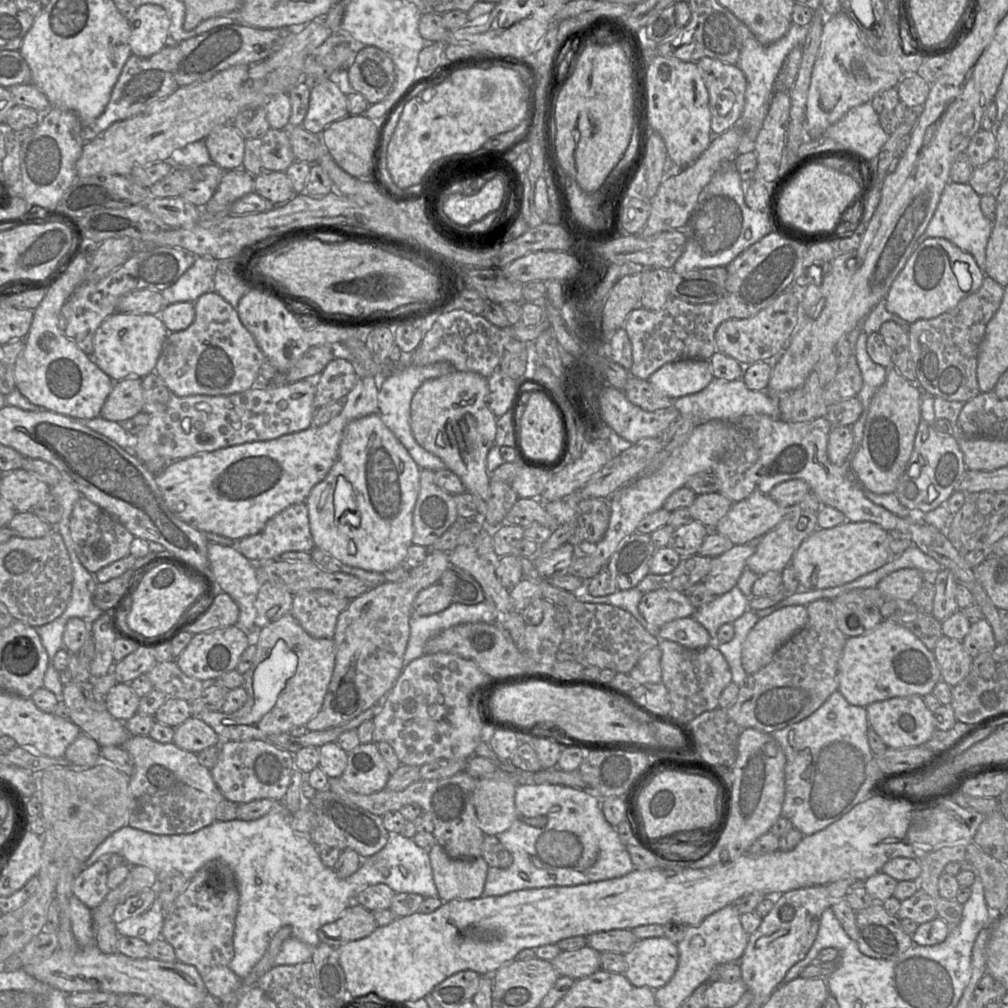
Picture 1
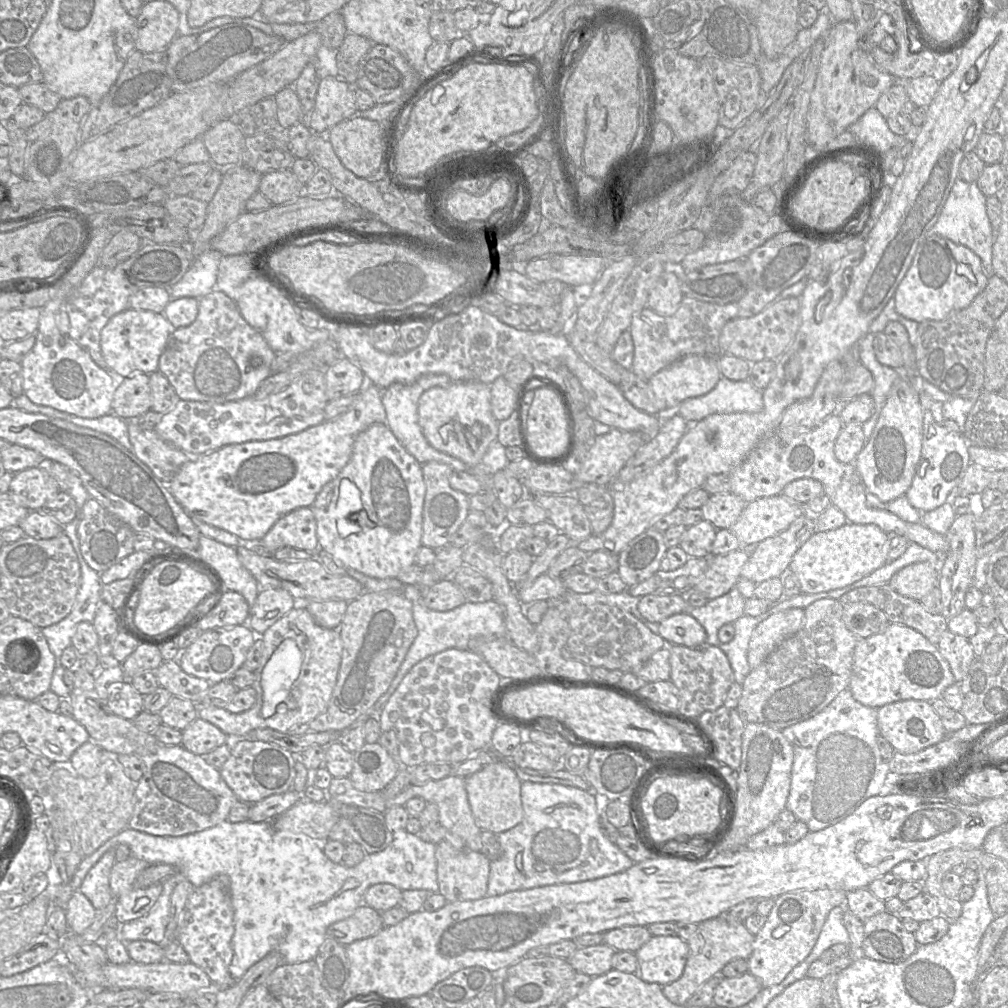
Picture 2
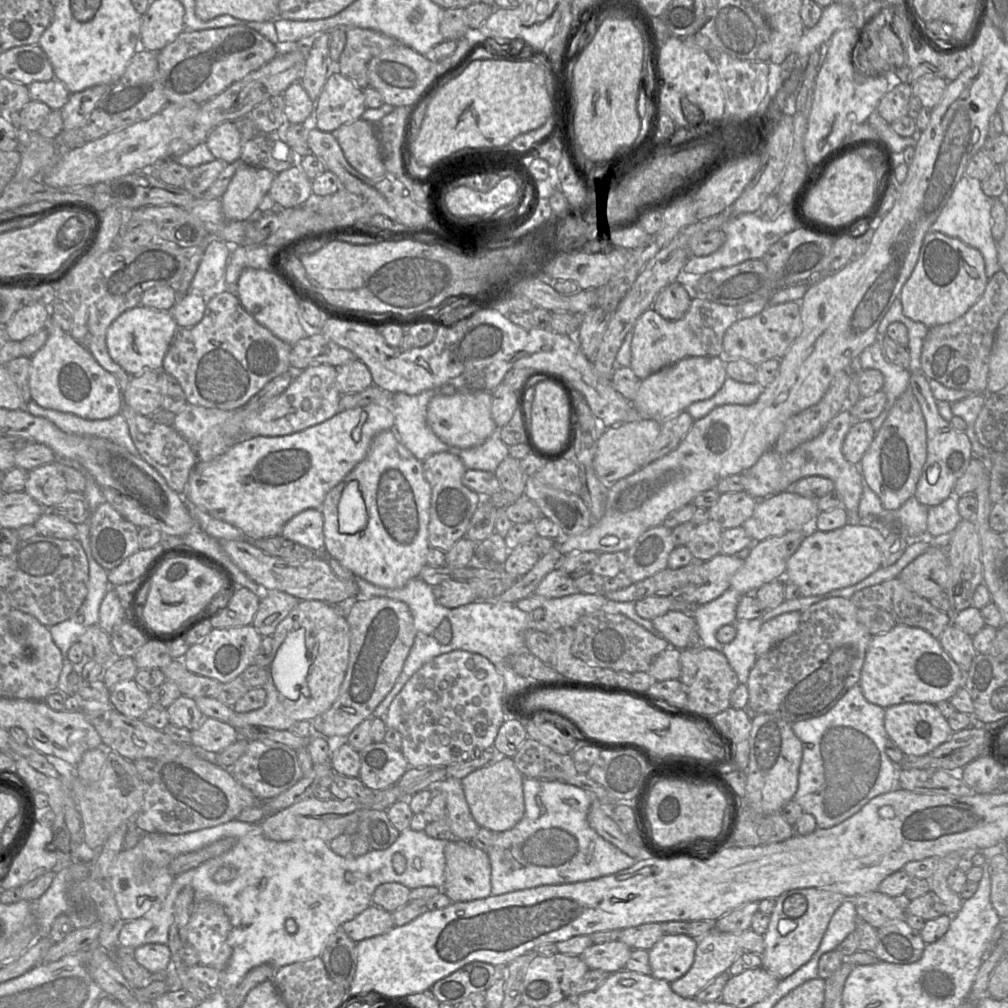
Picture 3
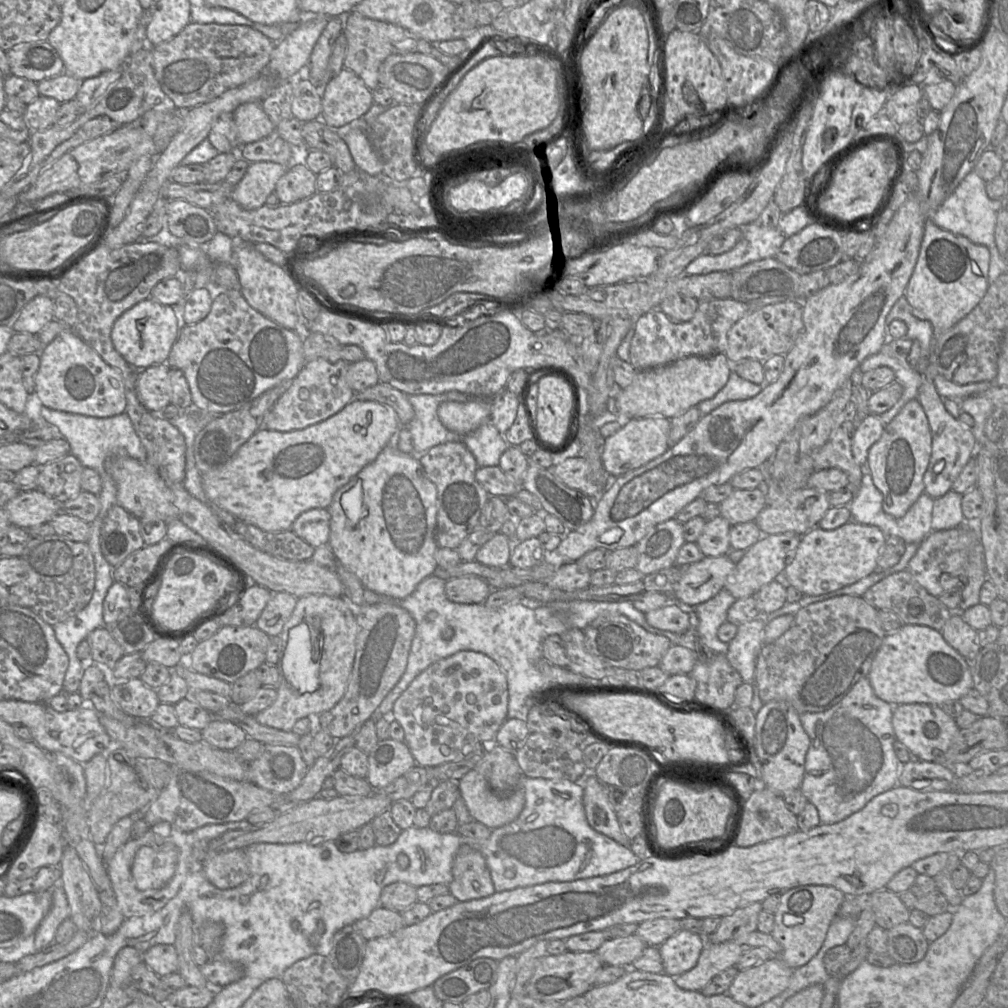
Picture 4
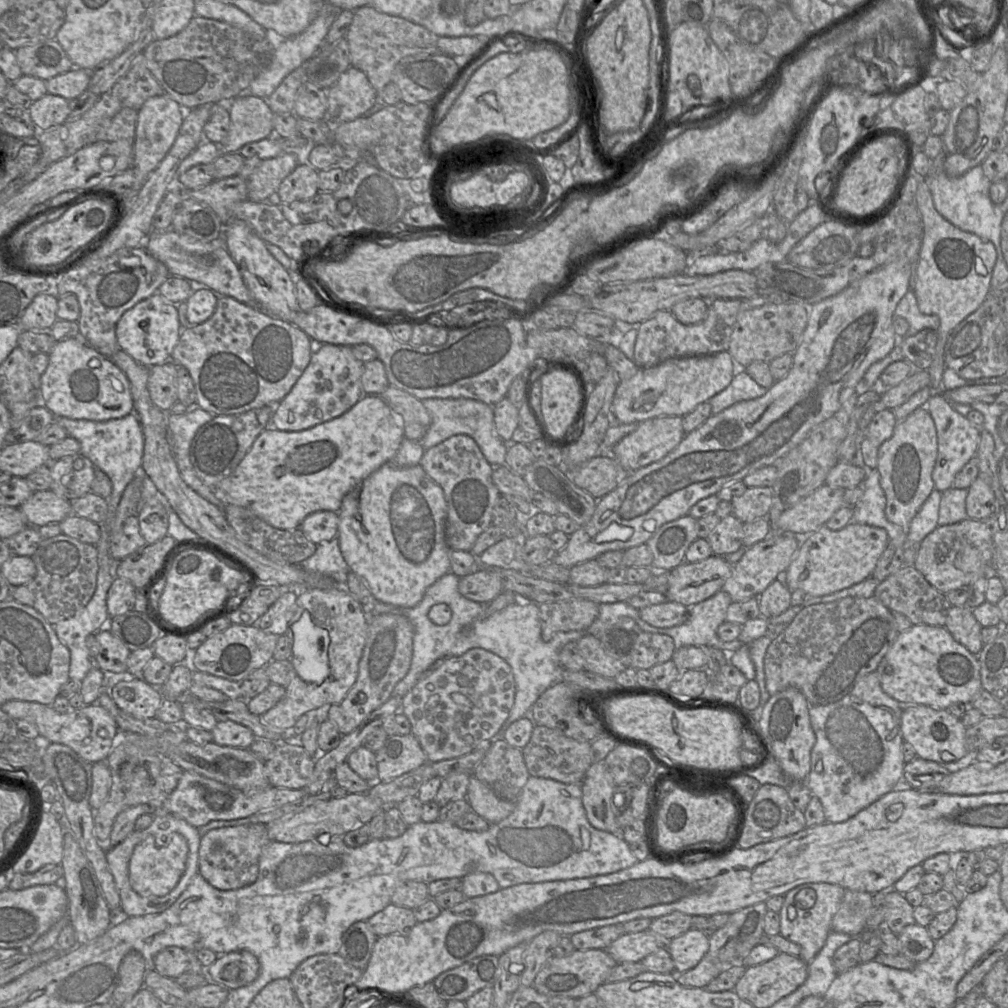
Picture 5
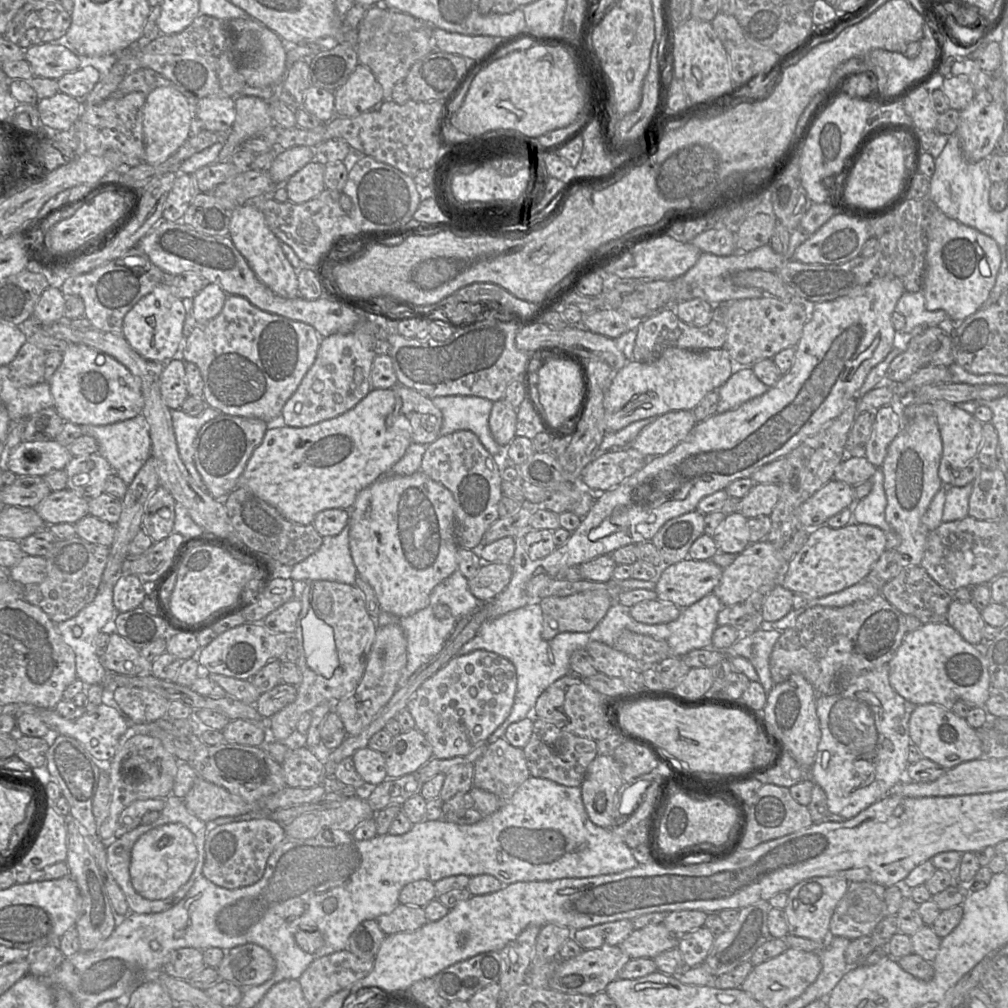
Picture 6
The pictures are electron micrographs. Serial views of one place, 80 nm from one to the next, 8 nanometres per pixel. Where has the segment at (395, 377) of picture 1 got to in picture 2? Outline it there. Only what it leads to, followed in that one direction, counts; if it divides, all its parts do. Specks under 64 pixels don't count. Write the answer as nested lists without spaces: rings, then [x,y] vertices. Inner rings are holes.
[[[426,374],[421,376],[412,384],[393,383],[382,391],[382,403],[386,412],[386,424],[397,438],[399,443],[410,453],[421,465],[435,461],[449,465],[453,470],[467,471],[468,466],[460,459],[433,448],[423,435],[419,425],[418,401],[422,393],[432,387],[450,386],[453,380],[445,374]]]

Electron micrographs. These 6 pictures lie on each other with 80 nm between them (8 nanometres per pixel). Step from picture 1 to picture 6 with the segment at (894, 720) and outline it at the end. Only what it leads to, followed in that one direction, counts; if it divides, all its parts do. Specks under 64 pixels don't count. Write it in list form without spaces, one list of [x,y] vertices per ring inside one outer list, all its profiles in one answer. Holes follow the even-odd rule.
[[[936,704],[916,705],[910,715],[908,729],[911,743],[919,748],[923,757],[941,765],[945,770],[983,757],[978,731],[966,719]],[[950,755],[955,755],[956,759],[949,760]]]

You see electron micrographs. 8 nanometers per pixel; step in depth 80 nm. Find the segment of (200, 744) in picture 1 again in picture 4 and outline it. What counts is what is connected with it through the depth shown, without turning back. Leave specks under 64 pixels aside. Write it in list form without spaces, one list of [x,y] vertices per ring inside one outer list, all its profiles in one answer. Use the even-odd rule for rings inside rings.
[[[214,718],[201,730],[202,741],[221,750],[232,751],[248,737],[236,724]]]

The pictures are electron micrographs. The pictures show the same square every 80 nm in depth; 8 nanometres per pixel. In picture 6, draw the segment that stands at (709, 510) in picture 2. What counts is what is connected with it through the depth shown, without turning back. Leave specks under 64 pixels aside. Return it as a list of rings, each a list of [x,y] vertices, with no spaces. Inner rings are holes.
[[[755,484],[741,498],[740,513],[747,519],[769,516],[778,501],[780,486],[777,484]]]

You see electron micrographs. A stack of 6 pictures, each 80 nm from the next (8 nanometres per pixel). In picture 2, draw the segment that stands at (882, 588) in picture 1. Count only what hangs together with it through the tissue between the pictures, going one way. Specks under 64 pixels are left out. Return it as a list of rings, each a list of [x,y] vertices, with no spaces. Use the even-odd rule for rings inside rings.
[[[917,562],[896,572],[888,584],[902,596],[919,600],[939,584],[939,571],[935,564]]]

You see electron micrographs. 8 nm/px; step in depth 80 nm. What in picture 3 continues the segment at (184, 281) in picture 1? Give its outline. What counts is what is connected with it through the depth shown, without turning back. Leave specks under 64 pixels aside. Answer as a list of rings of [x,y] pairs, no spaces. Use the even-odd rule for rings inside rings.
[[[213,238],[209,242],[191,281],[190,291],[202,293],[213,287],[218,281],[224,280],[232,247],[219,238]]]

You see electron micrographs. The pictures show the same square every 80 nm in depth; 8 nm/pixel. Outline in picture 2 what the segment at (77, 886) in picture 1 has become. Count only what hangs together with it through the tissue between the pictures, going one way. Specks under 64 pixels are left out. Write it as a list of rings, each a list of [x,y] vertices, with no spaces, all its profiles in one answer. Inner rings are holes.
[[[115,849],[106,851],[87,872],[79,887],[79,891],[91,902],[96,911],[105,908],[113,899],[109,876],[115,862]]]

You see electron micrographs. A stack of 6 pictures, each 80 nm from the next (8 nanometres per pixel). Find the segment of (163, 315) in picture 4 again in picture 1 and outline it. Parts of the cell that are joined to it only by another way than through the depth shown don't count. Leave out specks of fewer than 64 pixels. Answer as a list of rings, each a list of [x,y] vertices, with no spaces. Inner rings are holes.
[[[115,312],[96,330],[91,357],[114,382],[128,377],[142,378],[155,372],[156,362],[168,333],[157,315]]]

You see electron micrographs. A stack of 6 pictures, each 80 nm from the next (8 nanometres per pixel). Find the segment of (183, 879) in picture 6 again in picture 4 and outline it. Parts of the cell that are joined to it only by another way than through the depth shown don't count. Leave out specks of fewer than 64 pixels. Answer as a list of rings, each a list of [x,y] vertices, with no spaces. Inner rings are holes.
[[[142,846],[131,867],[135,885],[140,891],[161,889],[173,877],[178,860],[177,849],[157,850]]]

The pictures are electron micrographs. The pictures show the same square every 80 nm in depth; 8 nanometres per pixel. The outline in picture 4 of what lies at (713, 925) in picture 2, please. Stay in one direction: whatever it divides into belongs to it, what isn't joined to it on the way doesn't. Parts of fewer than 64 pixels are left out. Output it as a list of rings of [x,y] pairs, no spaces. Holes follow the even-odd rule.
[[[759,931],[724,943],[706,942],[695,967],[675,977],[675,982],[683,990],[701,991],[715,976],[735,966],[744,954],[754,948],[766,948],[773,956],[780,956],[782,952],[781,945],[771,934]]]

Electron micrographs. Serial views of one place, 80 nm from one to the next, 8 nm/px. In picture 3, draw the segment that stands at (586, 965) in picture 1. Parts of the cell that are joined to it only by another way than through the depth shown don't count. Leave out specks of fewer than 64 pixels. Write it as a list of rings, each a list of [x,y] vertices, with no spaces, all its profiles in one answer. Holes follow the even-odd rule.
[[[620,940],[592,944],[580,957],[589,969],[600,969],[614,973],[625,968],[632,949]]]

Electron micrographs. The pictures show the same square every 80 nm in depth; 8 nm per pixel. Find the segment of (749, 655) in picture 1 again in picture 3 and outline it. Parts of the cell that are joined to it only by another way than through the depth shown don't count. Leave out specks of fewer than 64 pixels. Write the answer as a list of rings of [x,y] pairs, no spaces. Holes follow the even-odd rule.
[[[791,611],[764,622],[760,627],[755,643],[757,658],[793,634],[799,626],[800,617],[801,612]]]

